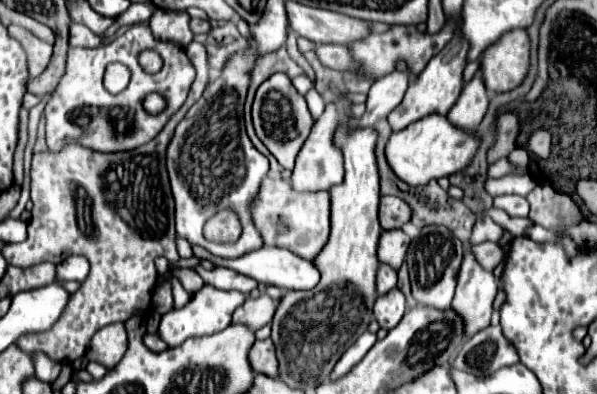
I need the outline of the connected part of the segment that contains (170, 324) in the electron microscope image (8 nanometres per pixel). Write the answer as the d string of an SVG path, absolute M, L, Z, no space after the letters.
M204 286L204 288L200 288L198 292L192 294L192 298L190 298L190 302L186 306L172 308L168 314L162 316L158 334L168 344L168 348L174 348L174 346L180 346L186 338L208 336L208 334L220 332L230 324L232 312L244 300L246 300L246 294L242 294L242 292L222 292L222 290L214 288L214 286Z

